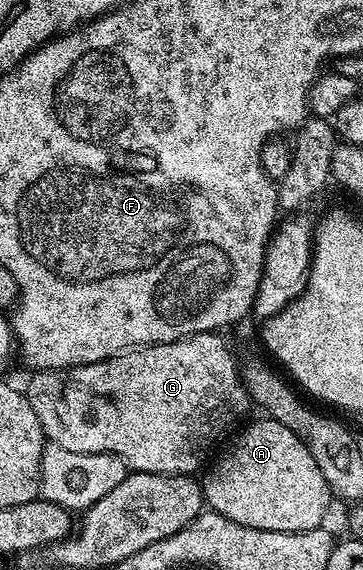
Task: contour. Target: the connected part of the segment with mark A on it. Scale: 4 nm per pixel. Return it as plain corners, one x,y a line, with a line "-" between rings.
261,419
248,425
202,478
207,507
243,527
291,534
319,529
334,498
328,481
290,428

